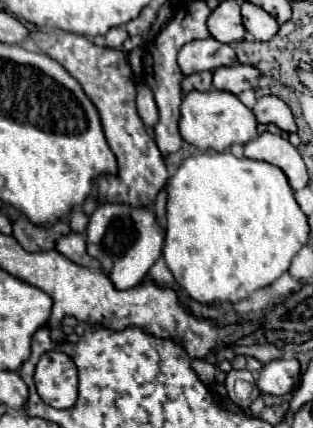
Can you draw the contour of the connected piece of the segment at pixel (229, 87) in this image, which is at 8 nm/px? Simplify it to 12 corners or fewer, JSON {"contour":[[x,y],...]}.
{"contour":[[250,64],[214,70],[214,88],[240,94],[260,88]]}

